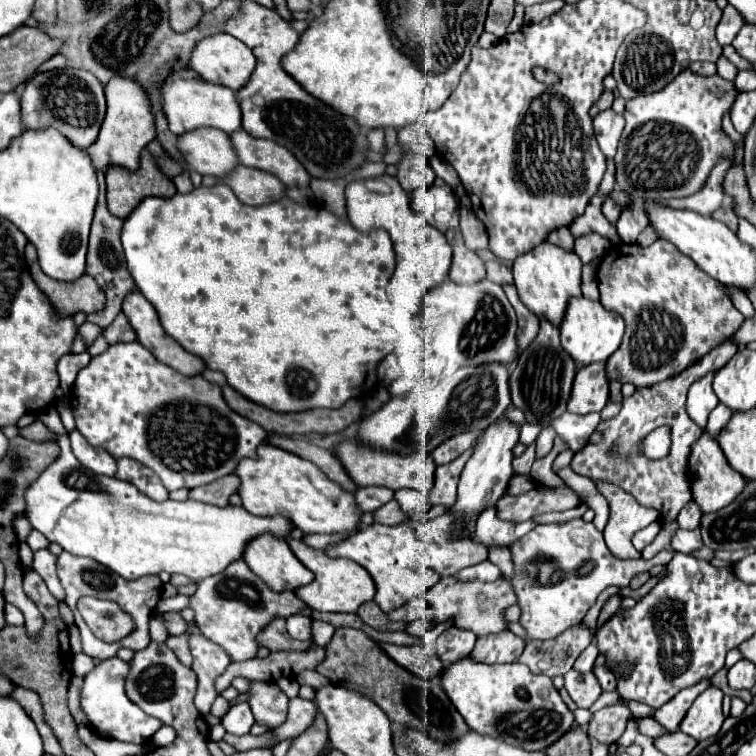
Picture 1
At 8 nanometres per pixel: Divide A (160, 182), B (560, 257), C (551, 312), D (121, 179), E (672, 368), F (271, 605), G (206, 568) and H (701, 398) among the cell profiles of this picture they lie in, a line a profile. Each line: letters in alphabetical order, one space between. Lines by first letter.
A D
B C
E
F
G
H

